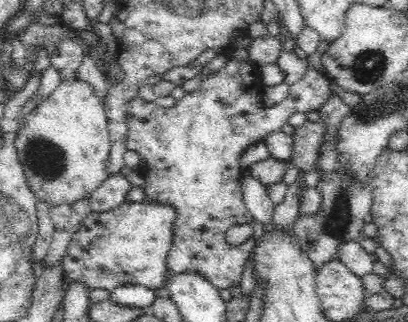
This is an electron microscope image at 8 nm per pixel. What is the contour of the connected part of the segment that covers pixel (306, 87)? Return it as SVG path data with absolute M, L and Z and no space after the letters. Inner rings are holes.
M243 54L243 58L229 58L229 62L223 62L223 66L219 66L219 70L211 70L211 74L207 74L207 78L203 78L203 82L199 82L199 87L193 91L187 91L183 98L180 98L175 102L175 106L171 108L161 108L157 106L155 102L148 102L141 99L138 96L131 98L127 106L126 114L126 124L127 124L127 134L125 138L125 146L129 150L138 152L138 155L143 160L143 176L144 184L142 186L144 192L144 200L142 202L147 202L147 204L163 204L173 207L175 210L175 220L173 220L172 238L171 238L171 248L168 253L167 263L167 281L169 282L172 276L179 273L199 273L201 277L207 278L207 281L211 283L218 290L230 289L234 284L239 283L241 280L241 273L243 272L243 265L245 261L249 258L250 253L254 249L255 239L250 238L247 242L239 244L237 246L231 246L226 241L226 232L235 225L251 223L254 216L249 212L246 204L243 200L243 193L241 188L241 167L239 165L241 160L241 155L249 148L251 145L256 145L259 143L264 136L271 134L280 130L286 120L289 119L293 114L305 114L311 111L317 111L327 100L332 96L331 88L329 87L330 77L319 73L319 71L308 69L307 74L298 80L295 86L292 88L292 95L288 96L284 103L278 105L272 112L270 112L261 101L261 94L263 94L263 79L260 77L260 68L255 66L255 63L250 62L250 55Z

